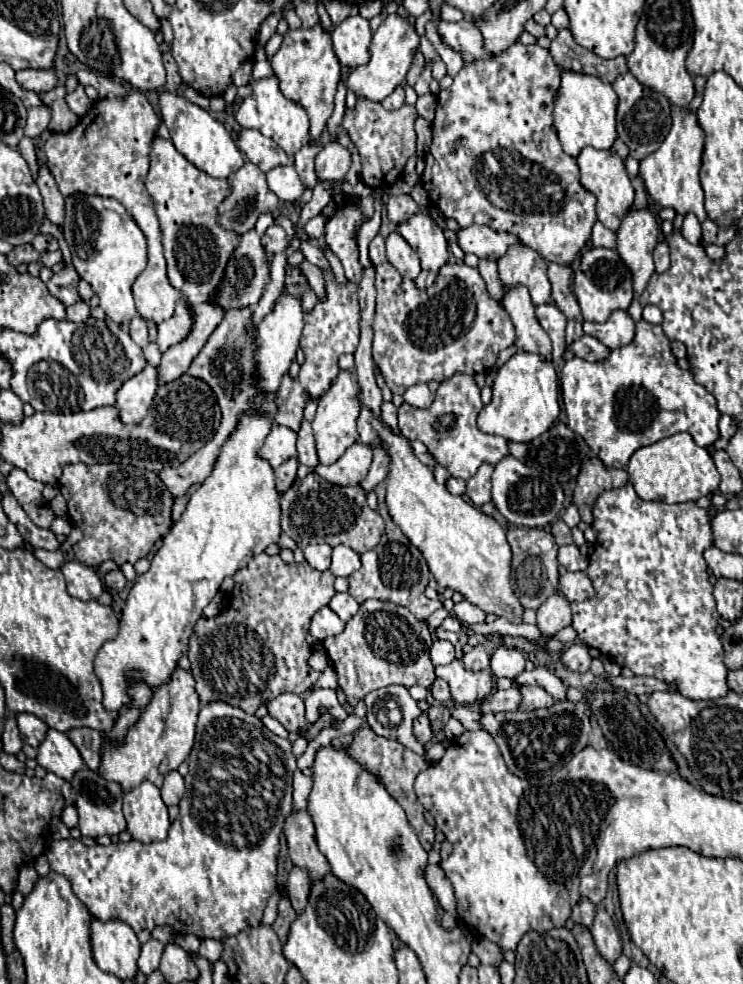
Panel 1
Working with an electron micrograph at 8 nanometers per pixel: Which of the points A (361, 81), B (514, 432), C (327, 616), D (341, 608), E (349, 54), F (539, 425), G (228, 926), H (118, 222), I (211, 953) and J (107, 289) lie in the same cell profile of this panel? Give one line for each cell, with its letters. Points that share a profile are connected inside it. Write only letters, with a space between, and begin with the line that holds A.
A
B F
C
D
E
G
H J
I

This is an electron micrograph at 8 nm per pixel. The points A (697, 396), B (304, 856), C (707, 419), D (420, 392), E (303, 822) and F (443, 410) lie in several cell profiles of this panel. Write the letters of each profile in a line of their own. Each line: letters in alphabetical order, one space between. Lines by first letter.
A C
B E
D
F

